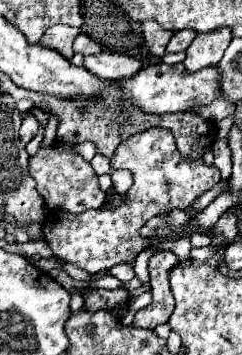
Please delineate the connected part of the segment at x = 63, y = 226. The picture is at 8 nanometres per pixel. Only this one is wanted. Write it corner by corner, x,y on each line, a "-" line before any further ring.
147,129
125,139
111,157
111,169
127,169
133,173
133,185
123,195
119,207
89,209
81,215
71,215
57,209
49,211
43,223
43,237
55,257
73,263
89,273
111,269
117,263
135,263
137,255
153,245
141,237
141,227
155,215
183,209
189,211
193,201
219,183
219,169
205,165
203,159
185,159
167,129

